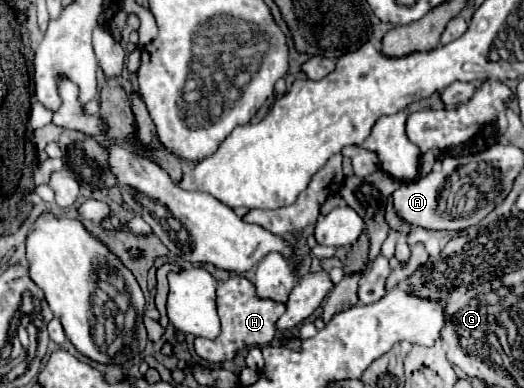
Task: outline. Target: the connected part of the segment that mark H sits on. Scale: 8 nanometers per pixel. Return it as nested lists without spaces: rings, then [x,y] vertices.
[[[229,277],[227,281],[217,285],[217,311],[221,317],[221,333],[215,339],[195,339],[195,353],[211,363],[225,363],[235,359],[235,355],[249,347],[265,347],[271,345],[277,329],[275,321],[285,313],[283,303],[275,303],[273,299],[259,299],[255,295],[255,283],[245,277]]]

